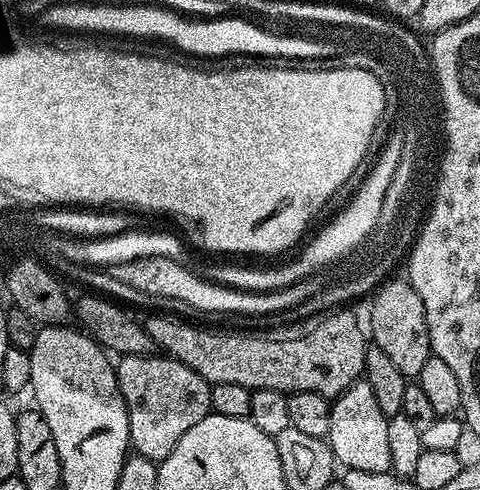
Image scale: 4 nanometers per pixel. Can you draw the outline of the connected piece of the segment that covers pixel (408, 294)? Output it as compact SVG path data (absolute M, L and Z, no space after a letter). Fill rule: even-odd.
M386 280L372 294L373 306L369 309L367 329L371 334L372 344L377 345L379 351L384 351L390 357L395 367L403 371L406 379L415 379L419 371L423 371L423 363L427 363L427 359L431 356L423 299L419 299L415 287L410 285L408 280L393 280Z

